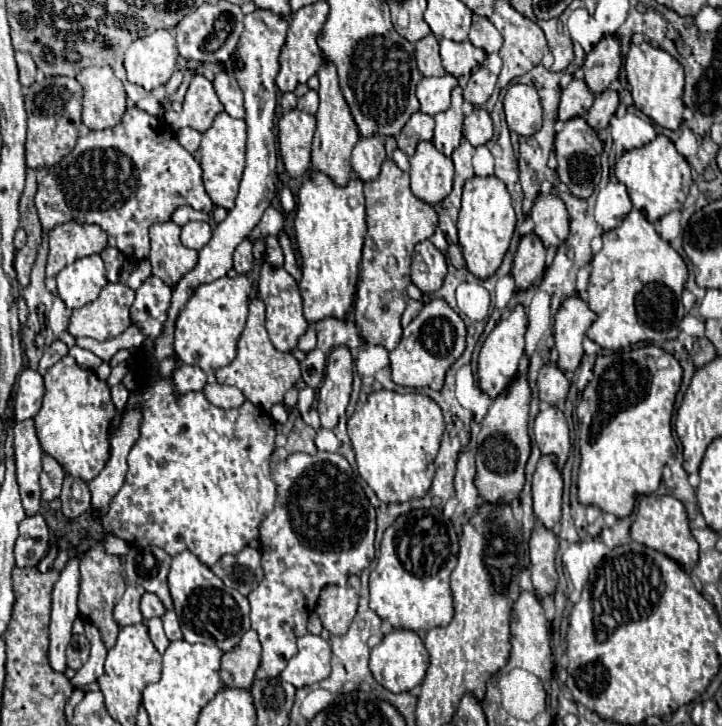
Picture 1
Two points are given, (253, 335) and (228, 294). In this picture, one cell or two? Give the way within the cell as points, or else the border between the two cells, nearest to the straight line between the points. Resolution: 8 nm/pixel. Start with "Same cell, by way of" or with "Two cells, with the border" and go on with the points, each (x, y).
Two cells, with the border (213, 376), (218, 368), (223, 368), (234, 360), (237, 354), (238, 340), (246, 329), (250, 300), (253, 296)

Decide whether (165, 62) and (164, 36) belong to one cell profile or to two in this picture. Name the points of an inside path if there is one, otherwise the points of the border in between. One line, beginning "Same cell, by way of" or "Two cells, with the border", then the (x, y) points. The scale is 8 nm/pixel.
Same cell, by way of (165, 49)

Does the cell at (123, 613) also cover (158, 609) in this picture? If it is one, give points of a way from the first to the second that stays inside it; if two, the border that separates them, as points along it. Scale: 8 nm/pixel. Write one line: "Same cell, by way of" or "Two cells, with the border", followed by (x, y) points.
Two cells, with the border (142, 592), (143, 596), (140, 600), (140, 610), (142, 611), (144, 622)

